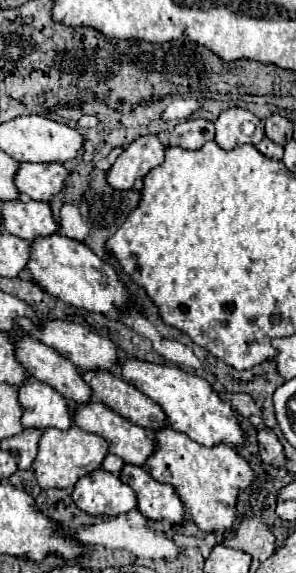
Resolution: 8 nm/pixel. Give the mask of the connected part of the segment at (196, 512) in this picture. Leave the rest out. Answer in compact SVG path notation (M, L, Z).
M168 426L154 430L152 436L156 440L156 448L144 464L144 468L148 466L152 478L174 486L178 498L182 500L184 508L188 508L188 514L200 530L220 532L224 538L234 536L232 524L238 516L236 494L256 480L250 464L228 444L220 442L208 448L190 440L184 432L176 432Z

